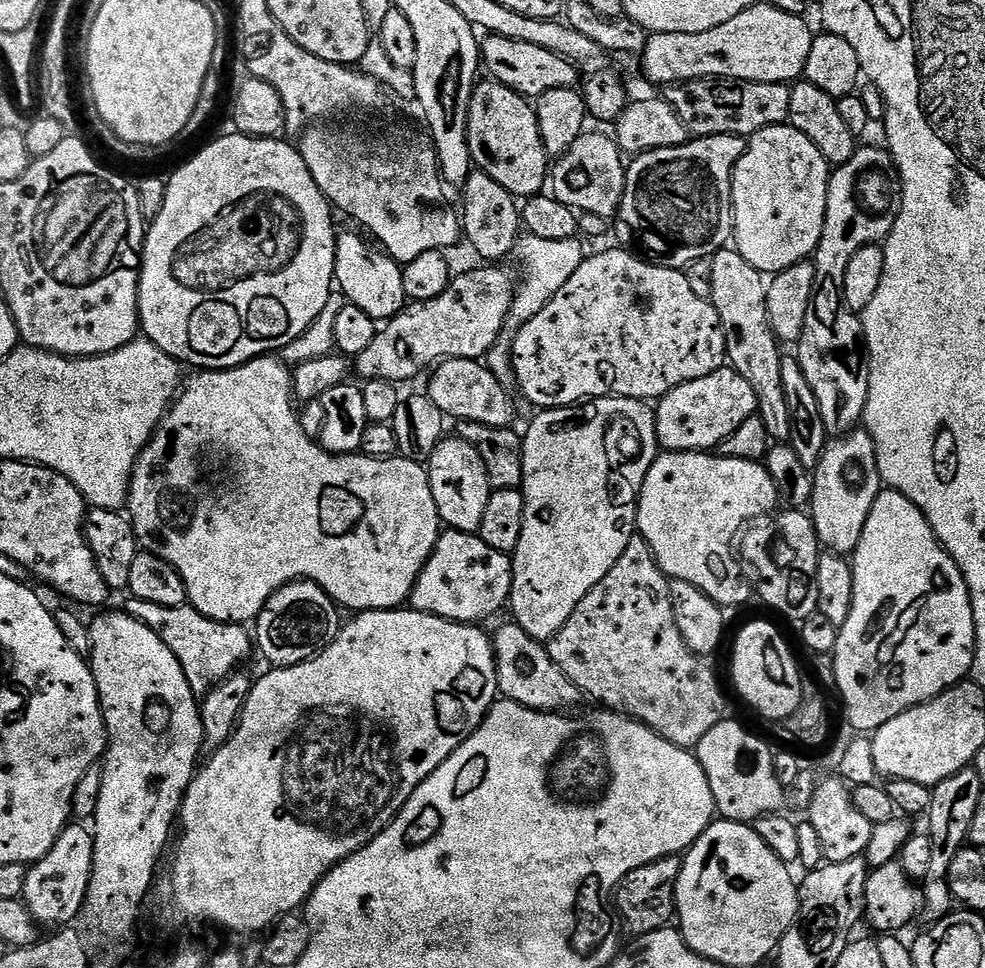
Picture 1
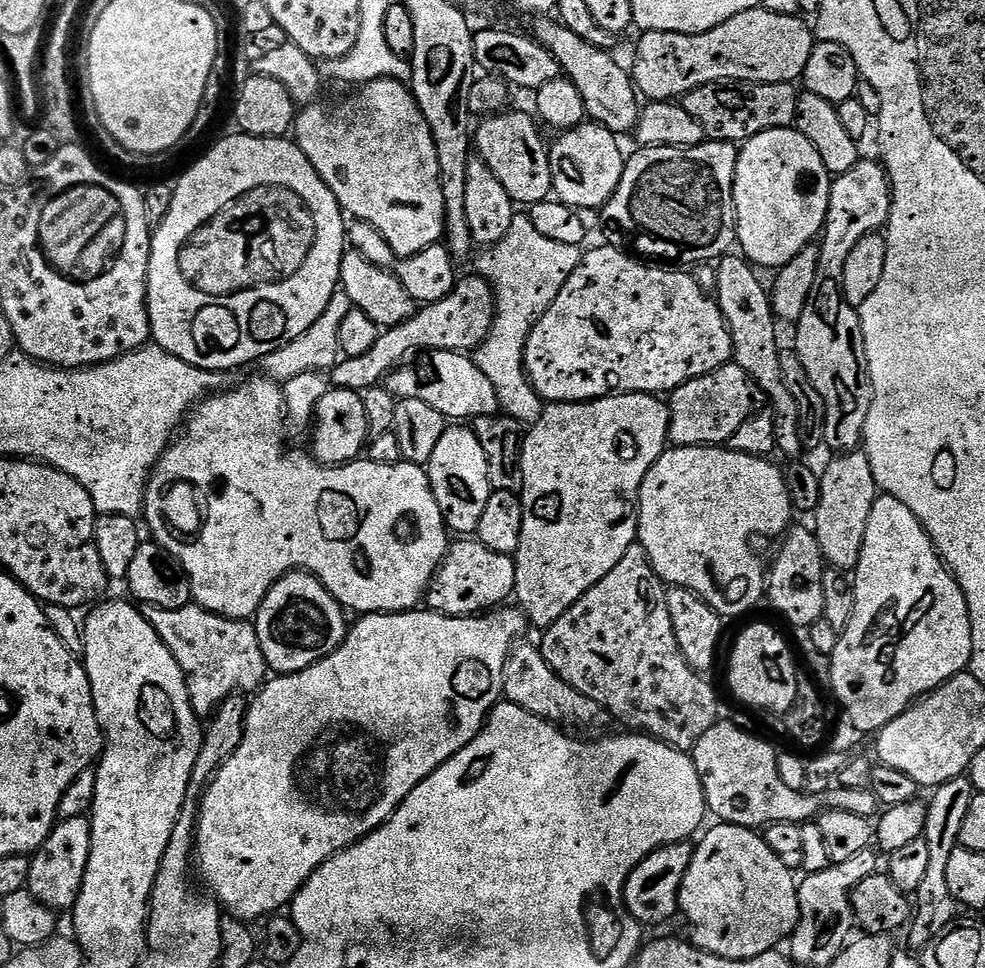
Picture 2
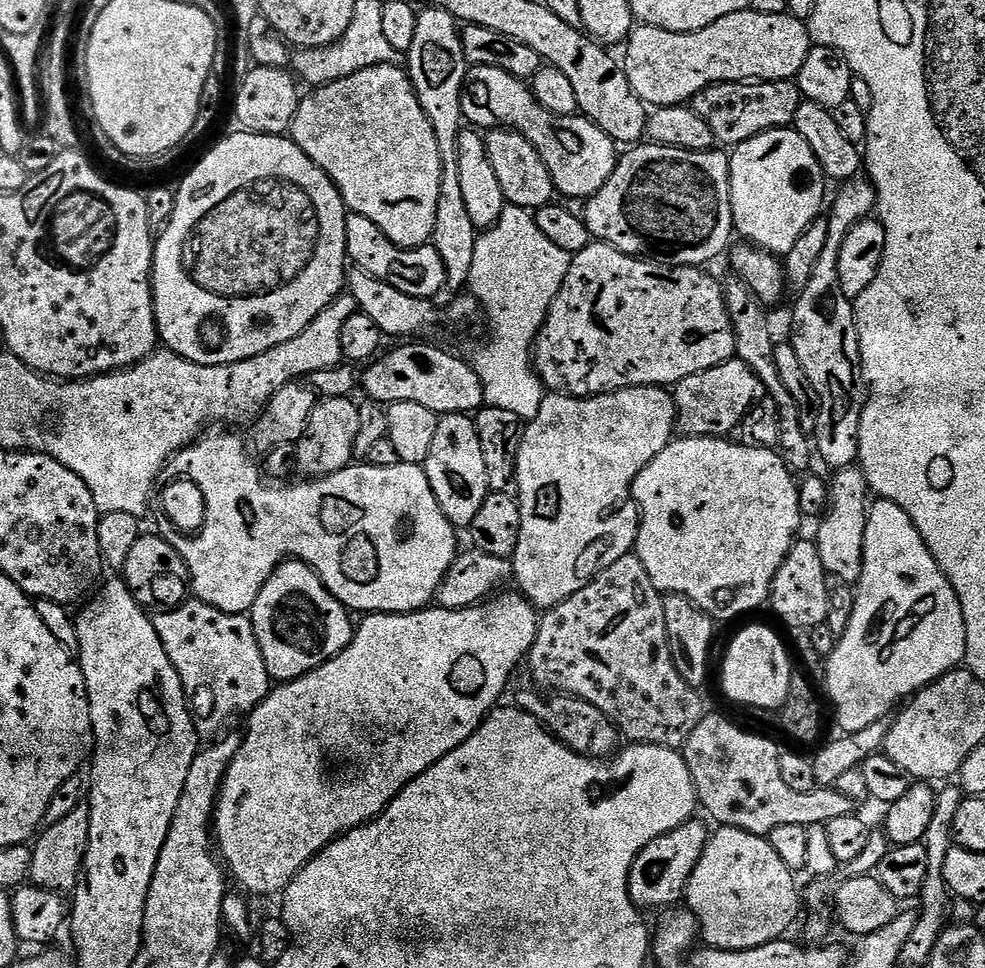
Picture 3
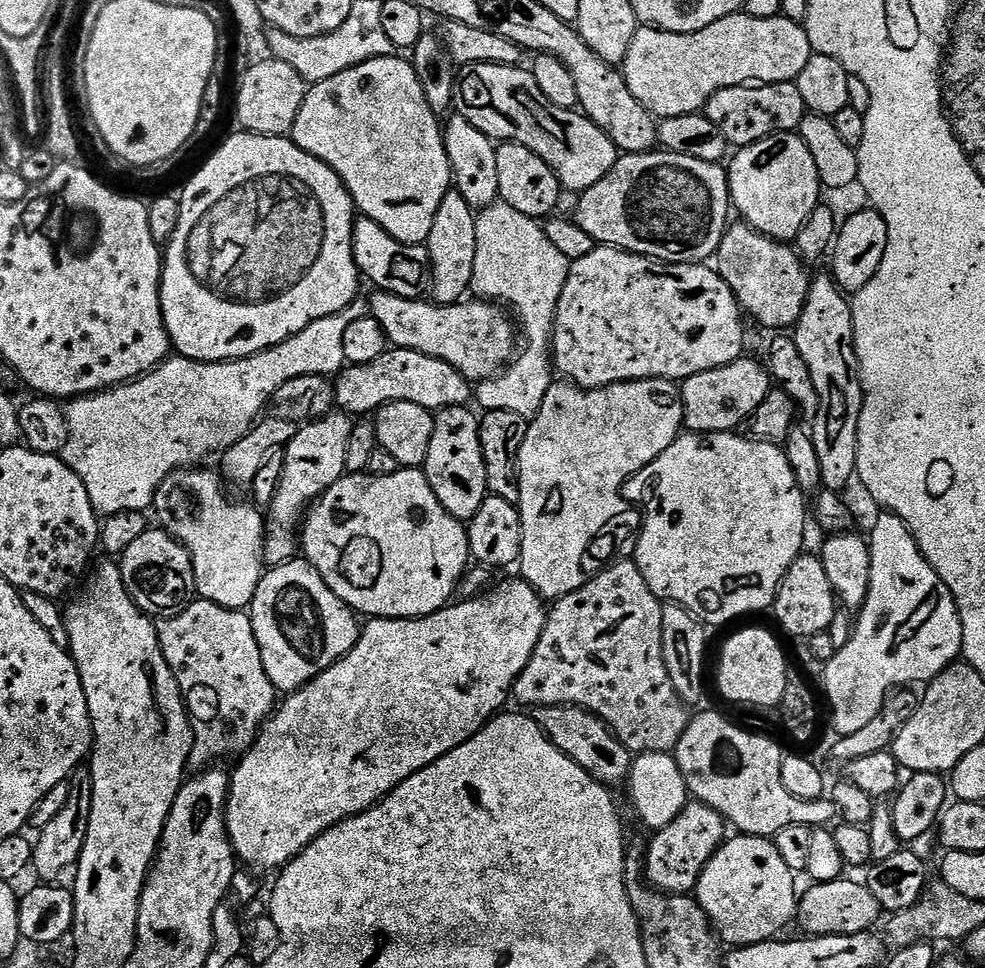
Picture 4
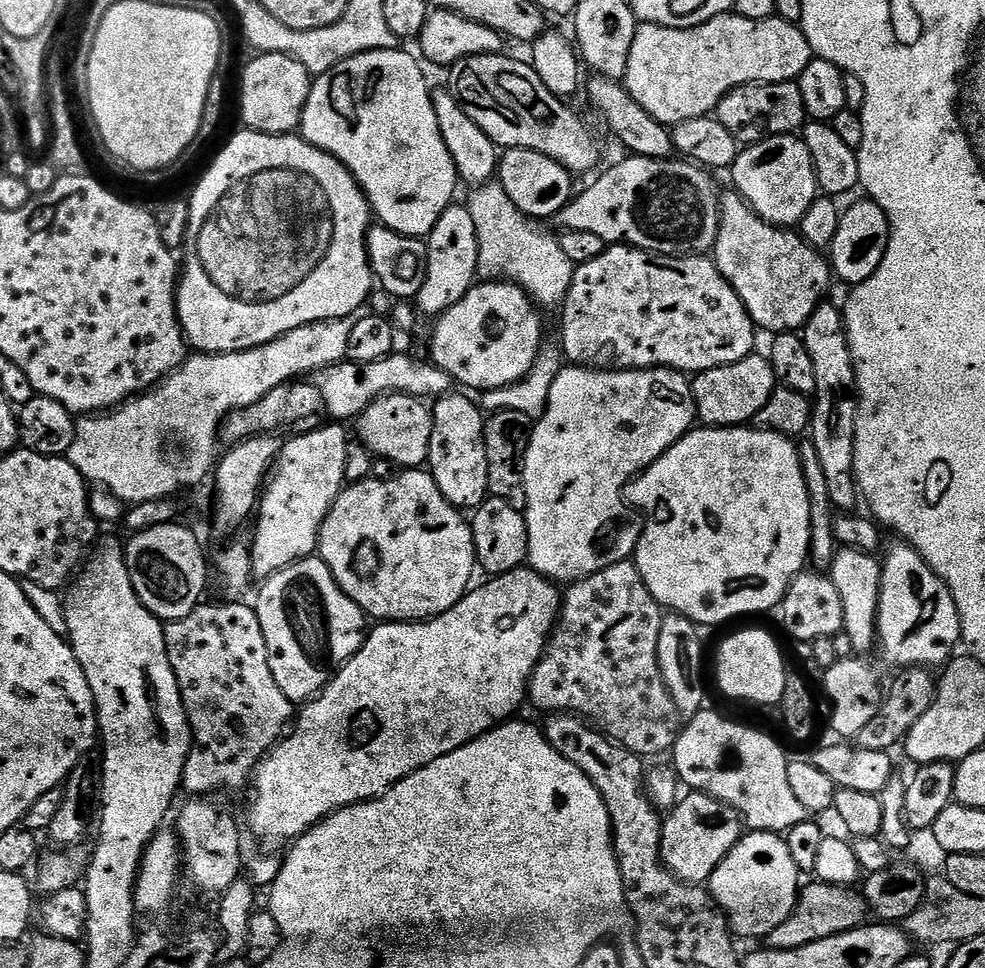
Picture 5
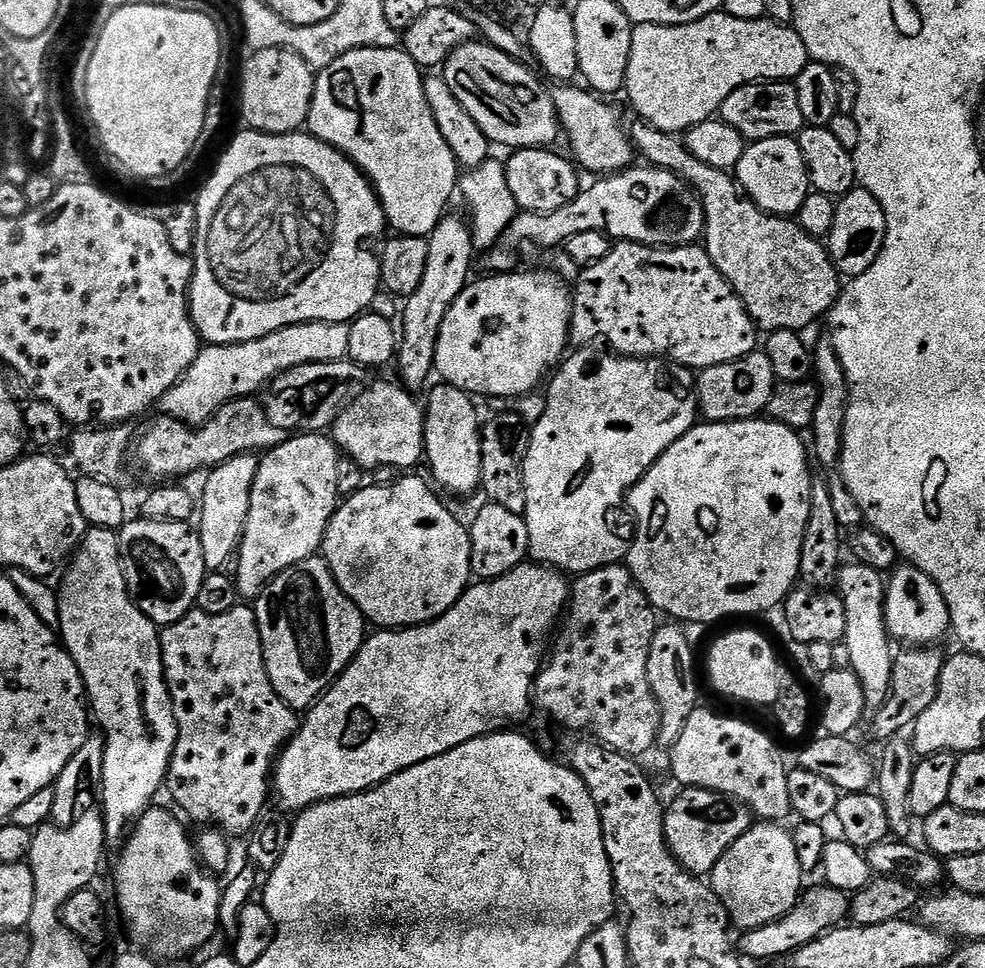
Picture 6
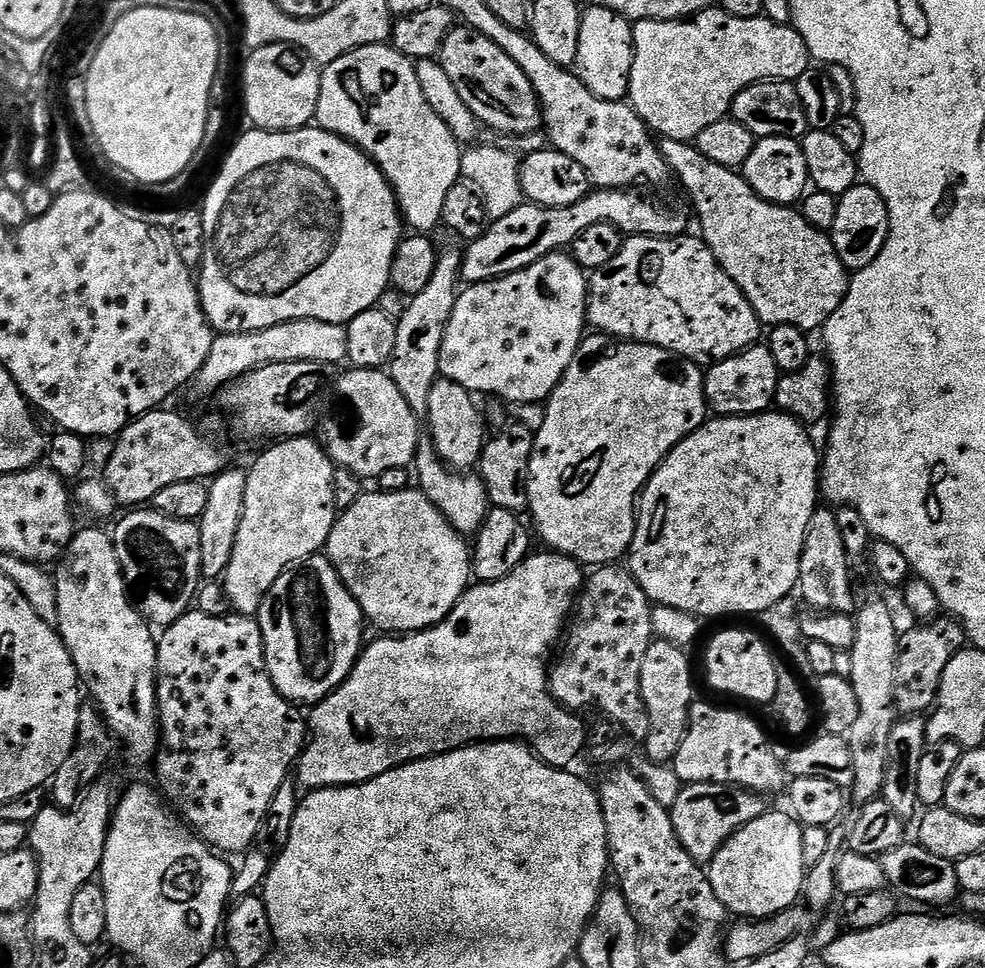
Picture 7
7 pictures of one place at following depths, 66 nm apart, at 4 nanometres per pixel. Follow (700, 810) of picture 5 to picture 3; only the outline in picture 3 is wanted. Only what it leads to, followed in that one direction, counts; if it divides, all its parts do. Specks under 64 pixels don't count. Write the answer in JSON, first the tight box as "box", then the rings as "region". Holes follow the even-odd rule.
{"box":[628,818,710,910],"region":[[[693,818],[678,826],[678,830],[670,830],[670,834],[654,838],[654,842],[650,842],[650,846],[646,846],[642,854],[638,854],[628,875],[628,896],[636,903],[637,908],[663,910],[679,905],[685,899],[694,866],[698,866],[706,850],[709,835],[710,828],[700,818]]]}

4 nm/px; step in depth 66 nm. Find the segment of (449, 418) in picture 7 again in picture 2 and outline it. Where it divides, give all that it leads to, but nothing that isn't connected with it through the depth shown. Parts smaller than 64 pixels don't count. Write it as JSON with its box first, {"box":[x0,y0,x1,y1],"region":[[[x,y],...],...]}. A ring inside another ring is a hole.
{"box":[426,427,494,534],"region":[[[445,427],[442,438],[438,438],[438,446],[434,446],[434,454],[430,454],[426,471],[430,486],[434,490],[434,498],[438,502],[438,510],[442,510],[442,518],[449,529],[453,533],[460,532],[456,534],[476,533],[478,522],[486,511],[486,502],[490,502],[490,494],[494,489],[488,481],[488,467],[482,442],[478,442],[471,427]]]}

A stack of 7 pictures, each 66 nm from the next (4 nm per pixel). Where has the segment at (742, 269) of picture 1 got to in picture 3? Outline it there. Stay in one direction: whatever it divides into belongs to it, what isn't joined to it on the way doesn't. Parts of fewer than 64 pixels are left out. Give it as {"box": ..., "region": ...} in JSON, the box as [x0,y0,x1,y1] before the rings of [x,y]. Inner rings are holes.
{"box":[723,278,814,474],"region":[[[732,278],[729,284],[723,285],[723,289],[724,301],[728,307],[728,317],[736,335],[735,359],[750,366],[750,370],[754,370],[754,374],[758,374],[765,393],[776,403],[776,409],[780,415],[780,433],[775,447],[780,453],[782,462],[793,474],[807,473],[811,469],[808,467],[812,464],[812,456],[814,460],[814,444],[809,433],[802,430],[798,402],[794,402],[790,390],[786,390],[786,386],[782,386],[782,378],[778,378],[778,366],[774,366],[774,350],[777,341],[772,340],[772,328],[768,325],[769,309],[760,301],[758,294],[754,294],[754,290],[750,290],[750,286],[746,286],[739,278]]]}

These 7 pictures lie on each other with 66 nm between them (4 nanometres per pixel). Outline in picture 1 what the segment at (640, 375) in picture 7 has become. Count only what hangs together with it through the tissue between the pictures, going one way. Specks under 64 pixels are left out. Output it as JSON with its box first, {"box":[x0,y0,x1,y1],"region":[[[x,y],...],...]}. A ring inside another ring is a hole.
{"box":[510,396,658,642],"region":[[[601,396],[591,402],[585,403],[583,407],[573,406],[571,408],[549,408],[535,413],[536,417],[532,420],[532,425],[528,428],[528,433],[523,433],[524,442],[524,483],[522,491],[524,494],[524,521],[522,522],[522,538],[518,538],[516,551],[511,553],[512,557],[512,598],[510,601],[510,612],[512,608],[511,619],[518,627],[534,640],[547,642],[553,640],[570,622],[574,610],[610,574],[614,562],[622,558],[622,550],[637,535],[636,526],[636,505],[640,498],[640,491],[644,485],[646,474],[650,466],[656,461],[658,455],[658,441],[656,439],[656,414],[651,403],[625,396]]]}

